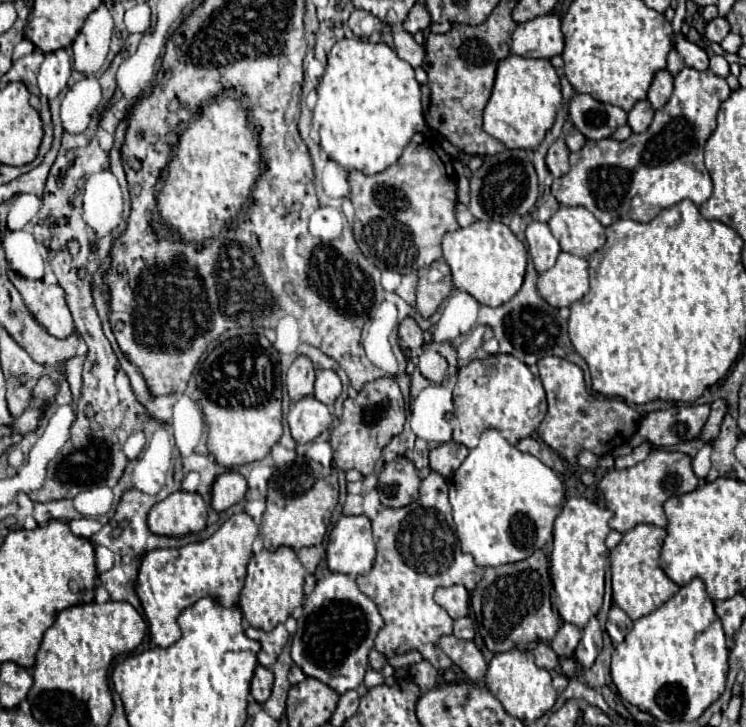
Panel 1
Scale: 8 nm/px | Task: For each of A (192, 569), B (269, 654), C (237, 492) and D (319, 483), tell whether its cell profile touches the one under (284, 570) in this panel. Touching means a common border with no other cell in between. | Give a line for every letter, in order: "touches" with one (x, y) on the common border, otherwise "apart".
A: touches (245, 578)
B: touches (266, 630)
C: apart
D: touches (281, 546)

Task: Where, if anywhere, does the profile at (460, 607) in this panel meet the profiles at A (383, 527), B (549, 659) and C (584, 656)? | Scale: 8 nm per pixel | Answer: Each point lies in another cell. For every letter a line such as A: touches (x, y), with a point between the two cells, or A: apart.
A: touches (448, 586)
B: apart
C: apart

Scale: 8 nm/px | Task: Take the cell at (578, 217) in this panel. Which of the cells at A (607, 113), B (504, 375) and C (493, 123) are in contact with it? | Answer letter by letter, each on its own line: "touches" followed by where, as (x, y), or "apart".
A: apart
B: apart
C: apart

